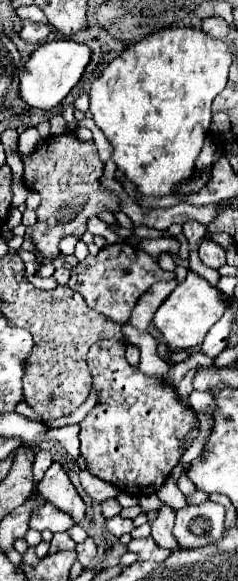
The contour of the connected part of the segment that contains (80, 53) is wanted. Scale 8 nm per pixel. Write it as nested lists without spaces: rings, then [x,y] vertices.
[[[73,39],[47,41],[43,47],[37,47],[25,63],[25,69],[19,75],[19,95],[21,99],[37,109],[53,109],[57,107],[67,93],[81,81],[85,67],[91,61],[91,49],[85,43],[77,43]]]

